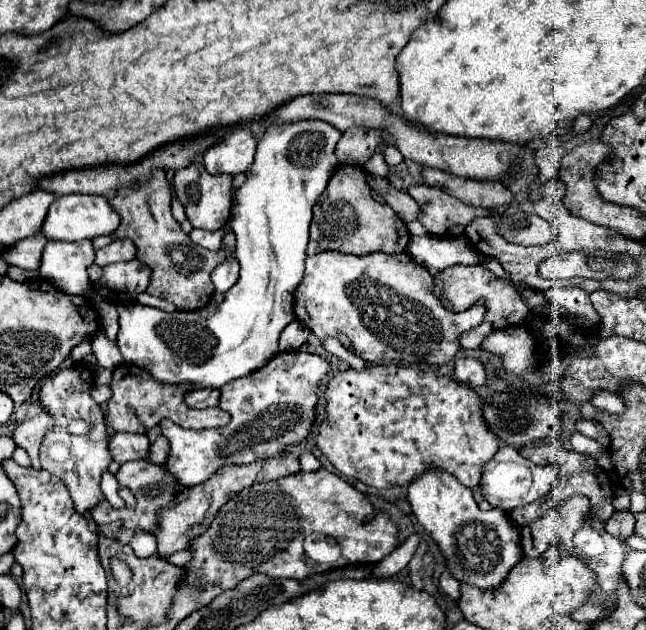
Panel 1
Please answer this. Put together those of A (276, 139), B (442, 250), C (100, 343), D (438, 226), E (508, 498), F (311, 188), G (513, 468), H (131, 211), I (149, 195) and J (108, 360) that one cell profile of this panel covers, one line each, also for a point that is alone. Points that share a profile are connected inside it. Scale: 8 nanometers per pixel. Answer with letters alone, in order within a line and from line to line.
A F
B
C J
D
E G
H I

